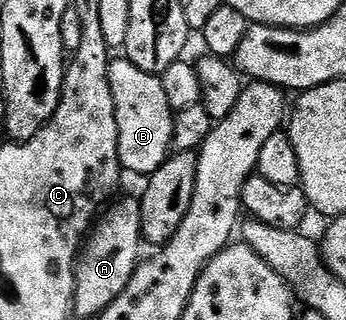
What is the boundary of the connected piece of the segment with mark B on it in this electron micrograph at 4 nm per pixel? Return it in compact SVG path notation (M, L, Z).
M125 59L111 60L108 83L112 87L112 103L118 128L118 163L130 173L155 173L166 162L174 142L174 114L168 95L164 95L161 76L140 71Z

